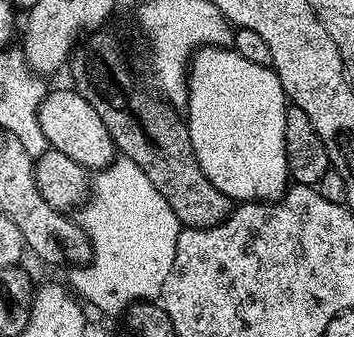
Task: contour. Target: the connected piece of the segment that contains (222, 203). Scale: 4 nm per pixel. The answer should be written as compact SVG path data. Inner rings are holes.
M90 33L73 51L67 63L67 71L73 77L72 88L99 112L116 149L147 172L147 180L151 180L159 196L171 204L171 212L175 212L182 227L218 226L229 217L235 203L219 192L219 188L207 180L203 168L199 168L186 119L182 115L180 118L177 115L180 113L152 89L144 90L137 83L132 68L125 63L125 50L120 40L113 34L103 33Z

